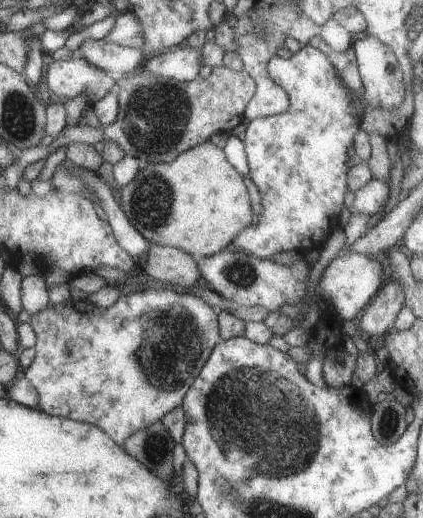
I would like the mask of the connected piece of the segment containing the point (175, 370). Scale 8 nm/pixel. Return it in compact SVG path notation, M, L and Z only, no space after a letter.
M169 286L158 289L148 288L130 292L128 295L123 294L115 305L106 308L99 307L87 300L74 302L72 299L69 299L62 304L54 304L51 302L44 310L38 311L31 316L30 324L36 335L36 344L33 347L36 356L33 363L29 364L29 367L21 369L21 374L31 382L31 385L33 385L39 394L39 404L35 409L40 409L52 416L85 422L86 424L98 427L119 447L123 448L124 443L134 433L152 426L164 415L167 415L167 413L182 405L185 394L193 385L193 380L197 379L201 368L205 365L213 348L221 340L218 315L219 310L209 306L201 297L189 292L177 293L177 291Z

